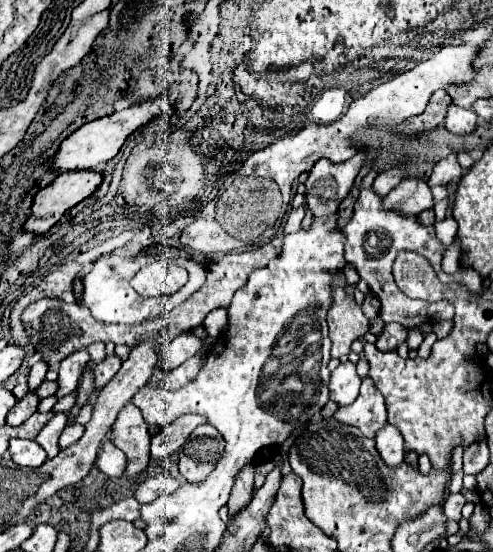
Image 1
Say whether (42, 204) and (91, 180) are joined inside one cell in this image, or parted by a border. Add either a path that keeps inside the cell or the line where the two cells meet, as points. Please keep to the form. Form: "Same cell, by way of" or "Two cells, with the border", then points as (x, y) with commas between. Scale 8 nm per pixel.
Same cell, by way of (89, 186)

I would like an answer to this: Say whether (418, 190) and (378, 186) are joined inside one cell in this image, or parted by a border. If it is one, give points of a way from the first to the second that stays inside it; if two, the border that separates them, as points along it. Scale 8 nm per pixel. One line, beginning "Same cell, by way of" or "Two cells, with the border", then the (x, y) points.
Two cells, with the border (383, 195), (386, 195), (388, 192), (390, 192), (390, 190), (392, 190), (392, 188), (395, 188), (403, 179), (405, 179), (407, 175)

